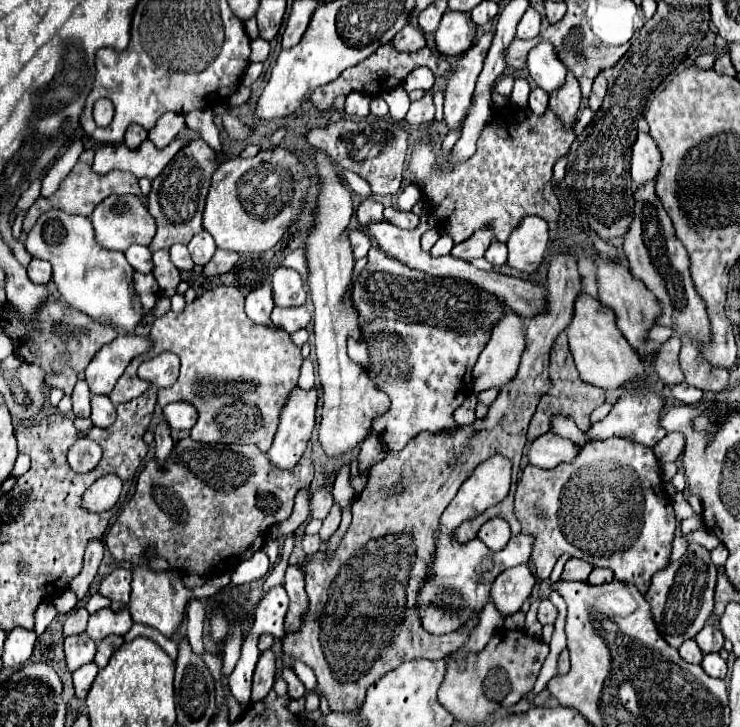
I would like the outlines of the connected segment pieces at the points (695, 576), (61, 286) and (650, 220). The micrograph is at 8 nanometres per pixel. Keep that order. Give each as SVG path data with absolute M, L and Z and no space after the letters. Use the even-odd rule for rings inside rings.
M690 545L680 560L670 562L666 570L654 574L650 590L646 592L646 600L660 636L672 648L680 648L684 640L694 638L704 628L708 616L714 610L716 576L718 568L710 562L710 552L701 545Z
M62 210L44 212L28 232L24 246L32 258L48 260L52 264L54 282L64 302L84 314L90 314L94 320L100 320L102 316L106 324L118 330L134 332L143 317L140 298L134 290L134 270L122 252L112 252L96 244L92 222L88 218L70 216ZM58 230L62 232L62 240L56 244L54 236Z
M654 182L636 188L634 198L636 198L634 220L630 224L628 234L624 236L624 252L632 274L646 284L646 288L656 296L656 300L662 306L656 322L660 326L668 326L680 332L682 336L688 336L698 344L710 342L710 318L706 312L706 304L702 302L692 282L688 252L674 234L674 226L656 196Z

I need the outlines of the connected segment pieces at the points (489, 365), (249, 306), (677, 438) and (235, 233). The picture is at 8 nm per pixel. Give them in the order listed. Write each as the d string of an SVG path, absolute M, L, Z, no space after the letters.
M514 312L506 314L502 318L502 322L494 328L490 342L486 344L486 348L482 350L476 366L474 366L474 376L472 376L472 392L478 396L482 390L502 390L518 372L518 364L520 364L520 356L524 350L524 340L526 340L526 320Z
M262 284L260 288L252 290L246 296L246 314L256 324L266 324L266 326L272 328L273 325L270 320L272 308L274 308L274 302L272 302L271 285Z
M666 434L656 446L654 454L660 462L676 462L678 456L683 453L685 440L682 434Z
M260 150L254 158L230 158L220 162L218 170L212 176L210 192L204 208L204 230L210 232L216 246L222 250L230 250L236 254L252 254L270 250L286 232L286 228L296 220L302 208L302 200L306 196L306 188L310 178L306 174L304 164L288 150Z

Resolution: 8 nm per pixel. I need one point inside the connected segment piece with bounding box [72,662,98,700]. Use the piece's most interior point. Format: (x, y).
(83, 677)

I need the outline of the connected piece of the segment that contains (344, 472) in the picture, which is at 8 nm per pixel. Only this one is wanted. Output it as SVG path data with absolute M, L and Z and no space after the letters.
M346 462L340 472L338 472L338 478L334 482L334 490L332 490L332 496L334 496L334 502L338 502L340 510L344 510L346 506L352 506L354 504L354 498L356 498L356 490L352 490L350 486L350 464Z

